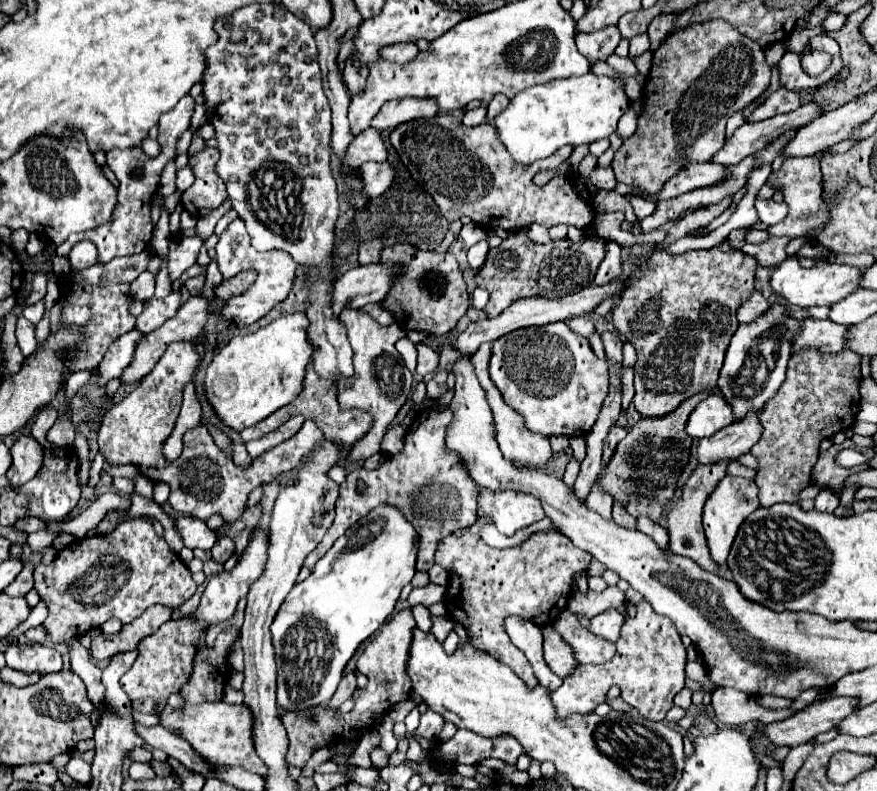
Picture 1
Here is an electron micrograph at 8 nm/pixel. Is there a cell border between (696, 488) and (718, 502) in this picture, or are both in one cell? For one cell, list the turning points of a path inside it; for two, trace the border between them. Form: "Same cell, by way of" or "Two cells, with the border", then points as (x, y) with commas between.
Two cells, with the border (726, 475), (718, 483), (717, 489), (709, 496), (702, 517), (711, 558), (715, 564), (726, 565)

